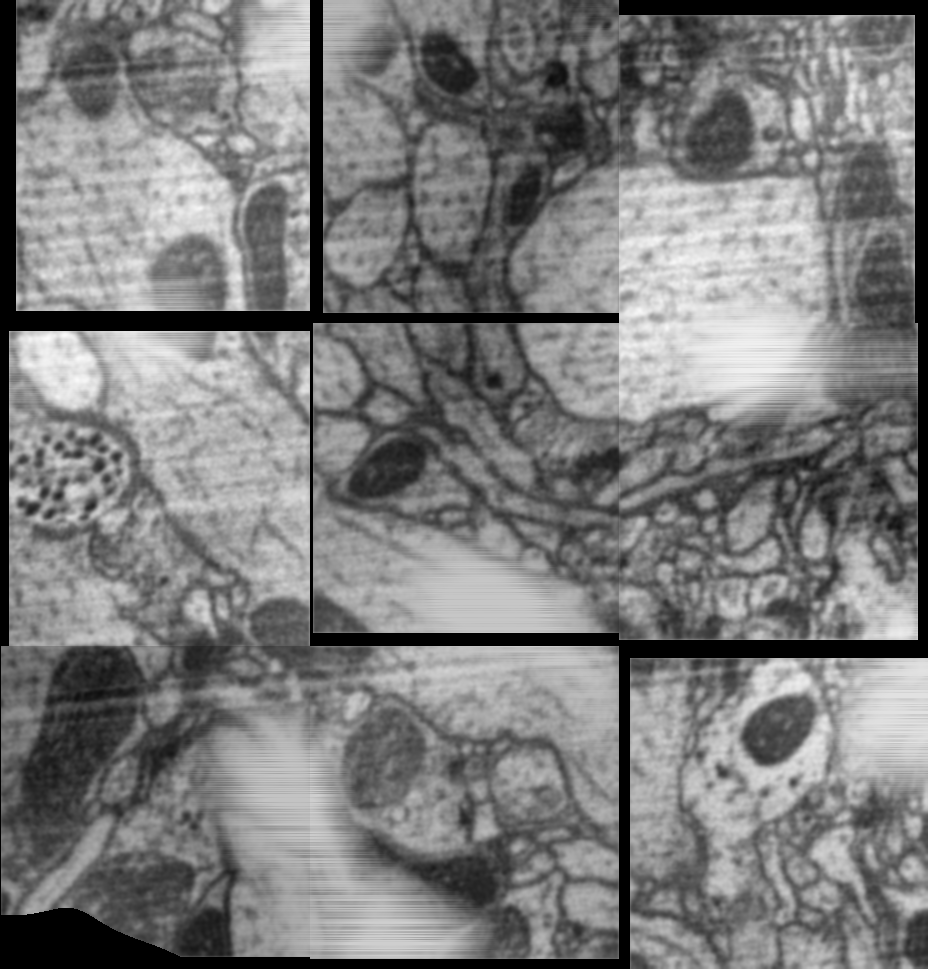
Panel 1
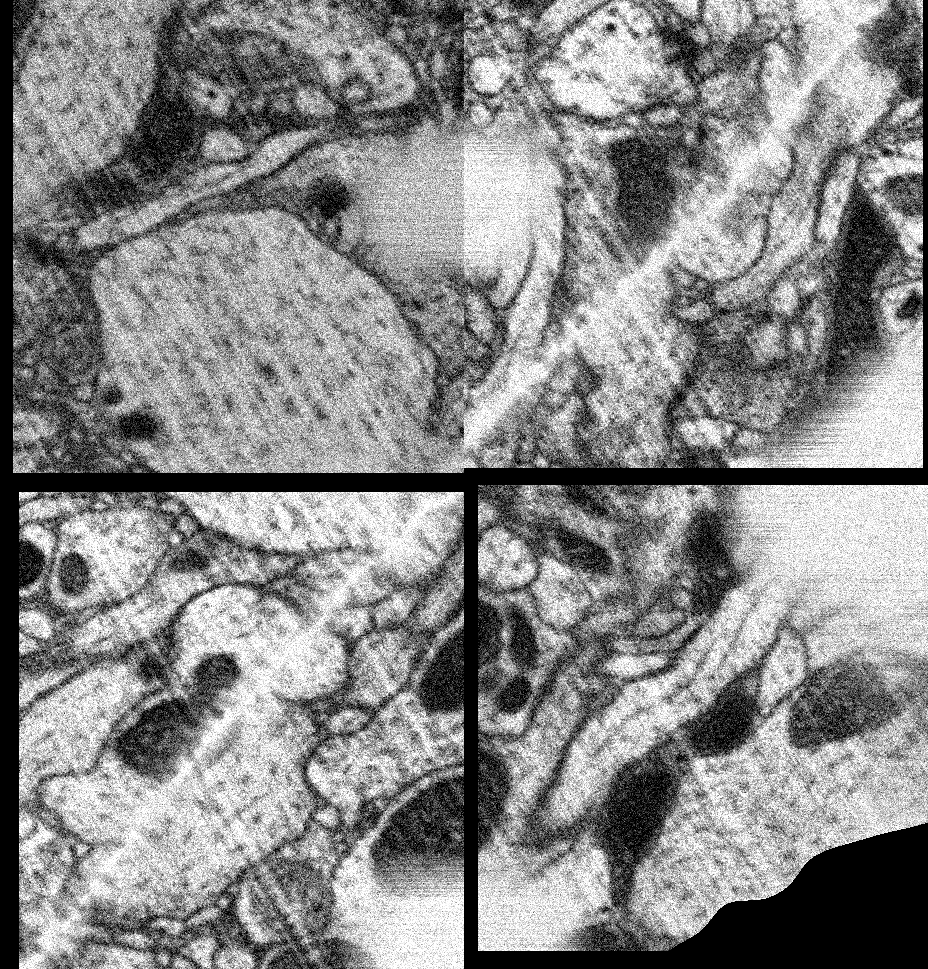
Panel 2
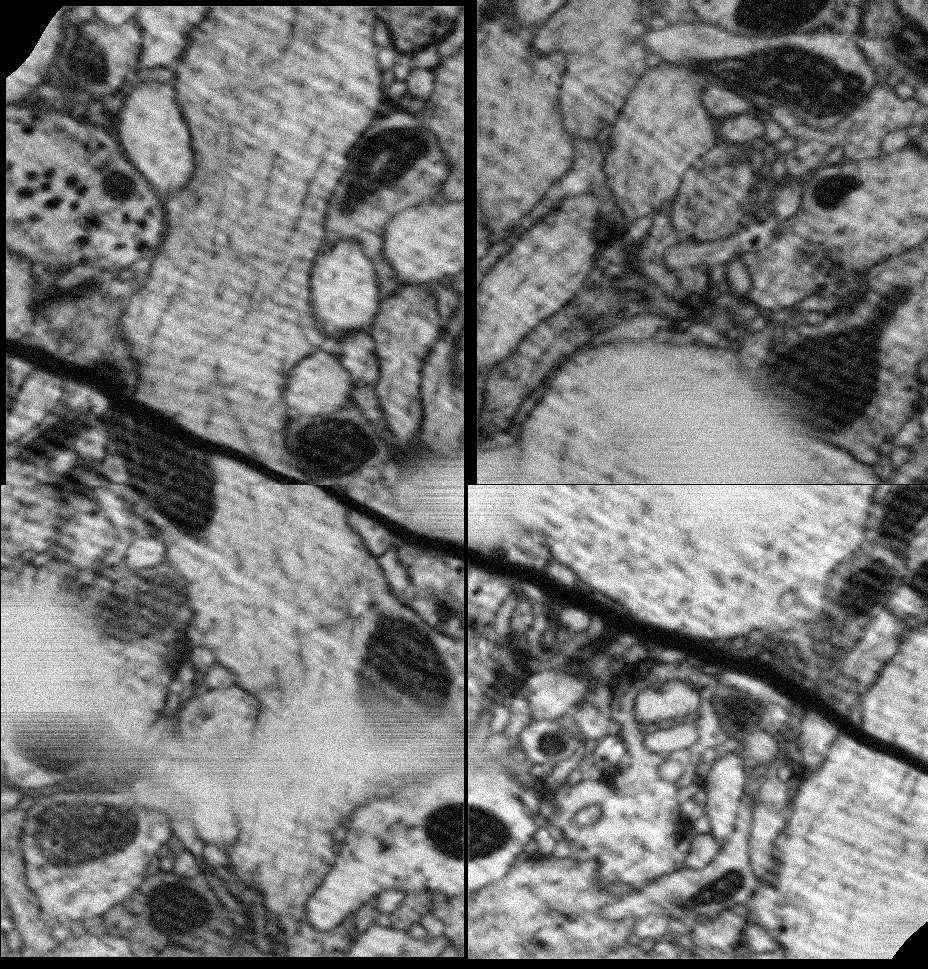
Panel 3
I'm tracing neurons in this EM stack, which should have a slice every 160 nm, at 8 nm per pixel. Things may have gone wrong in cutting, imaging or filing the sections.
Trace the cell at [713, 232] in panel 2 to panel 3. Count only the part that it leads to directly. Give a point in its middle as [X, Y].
[218, 725]

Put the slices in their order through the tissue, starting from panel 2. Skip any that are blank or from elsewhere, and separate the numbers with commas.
2, 1, 3

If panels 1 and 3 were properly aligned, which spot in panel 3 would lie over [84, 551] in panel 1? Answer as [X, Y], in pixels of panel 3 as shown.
[48, 284]

